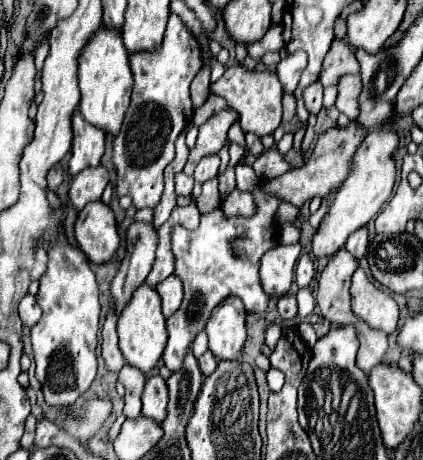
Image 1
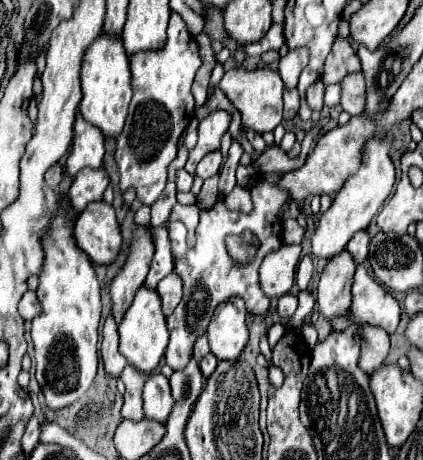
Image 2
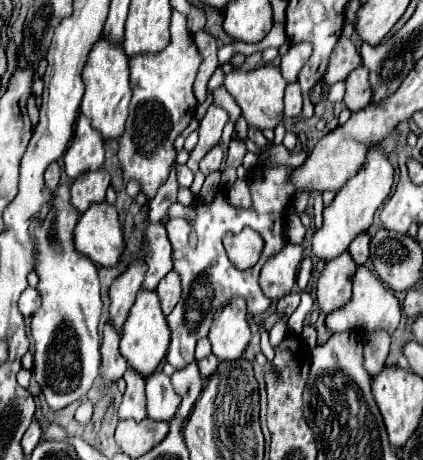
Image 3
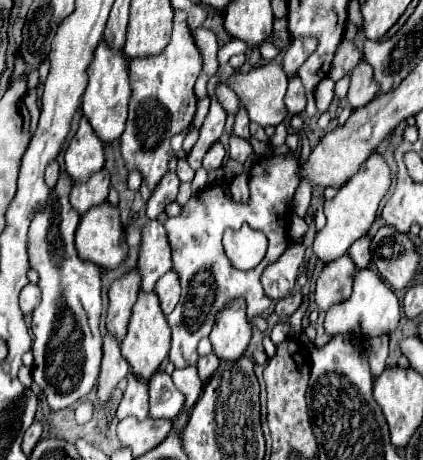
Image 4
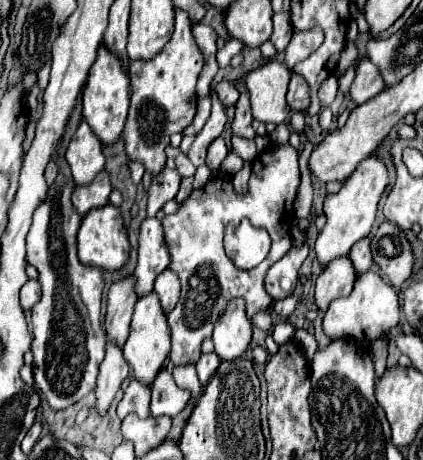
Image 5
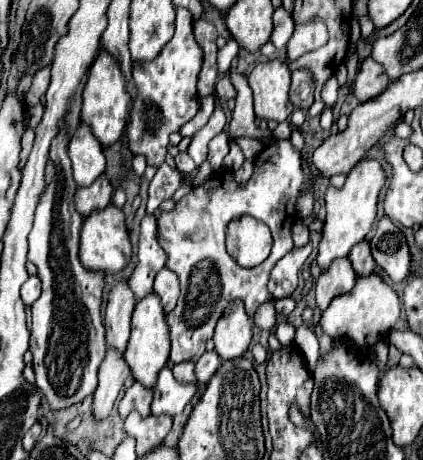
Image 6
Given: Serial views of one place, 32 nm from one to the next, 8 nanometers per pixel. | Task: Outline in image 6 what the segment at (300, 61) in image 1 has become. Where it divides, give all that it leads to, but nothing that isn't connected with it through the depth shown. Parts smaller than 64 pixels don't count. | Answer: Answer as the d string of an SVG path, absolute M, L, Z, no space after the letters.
M314 20L314 22L304 24L304 26L296 26L294 34L286 46L288 62L294 62L300 56L320 48L322 44L326 44L326 40L328 40L328 32L320 20Z

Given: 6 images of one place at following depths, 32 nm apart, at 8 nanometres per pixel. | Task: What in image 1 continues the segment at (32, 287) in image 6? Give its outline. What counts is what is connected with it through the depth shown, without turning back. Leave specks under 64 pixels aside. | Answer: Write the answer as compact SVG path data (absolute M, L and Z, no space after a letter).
M28 294L28 296L20 302L18 312L20 312L22 324L28 326L28 328L32 328L32 324L36 324L36 320L40 320L40 316L42 316L42 312L40 312L40 308L38 308L38 304L36 304L36 298L34 298L32 294Z

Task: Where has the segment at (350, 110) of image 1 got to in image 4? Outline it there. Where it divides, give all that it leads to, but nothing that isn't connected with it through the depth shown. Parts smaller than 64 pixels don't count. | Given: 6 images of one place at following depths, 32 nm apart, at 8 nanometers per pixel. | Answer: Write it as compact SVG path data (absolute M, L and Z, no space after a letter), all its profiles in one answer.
M360 62L354 70L352 70L352 78L350 78L350 88L346 94L348 104L352 106L352 110L362 108L364 104L368 104L378 92L376 82L372 80L372 68L368 68L366 62Z

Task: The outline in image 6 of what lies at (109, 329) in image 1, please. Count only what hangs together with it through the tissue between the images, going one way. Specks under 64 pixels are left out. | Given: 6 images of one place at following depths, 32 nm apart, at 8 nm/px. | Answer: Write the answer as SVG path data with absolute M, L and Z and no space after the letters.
M114 348L106 350L106 358L100 364L100 372L98 372L98 388L94 392L94 416L96 418L106 418L116 402L118 392L122 390L124 380L130 376L130 368L126 364L126 360L122 358L120 352L116 352Z

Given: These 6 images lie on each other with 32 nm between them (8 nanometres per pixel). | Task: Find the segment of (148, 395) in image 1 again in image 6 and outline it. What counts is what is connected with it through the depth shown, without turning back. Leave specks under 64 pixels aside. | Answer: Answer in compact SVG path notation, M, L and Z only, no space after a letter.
M168 366L158 374L156 386L152 390L154 390L154 400L152 400L152 414L154 416L180 414L184 410L184 406L196 394L196 388L192 384L184 384L184 386L178 384Z

